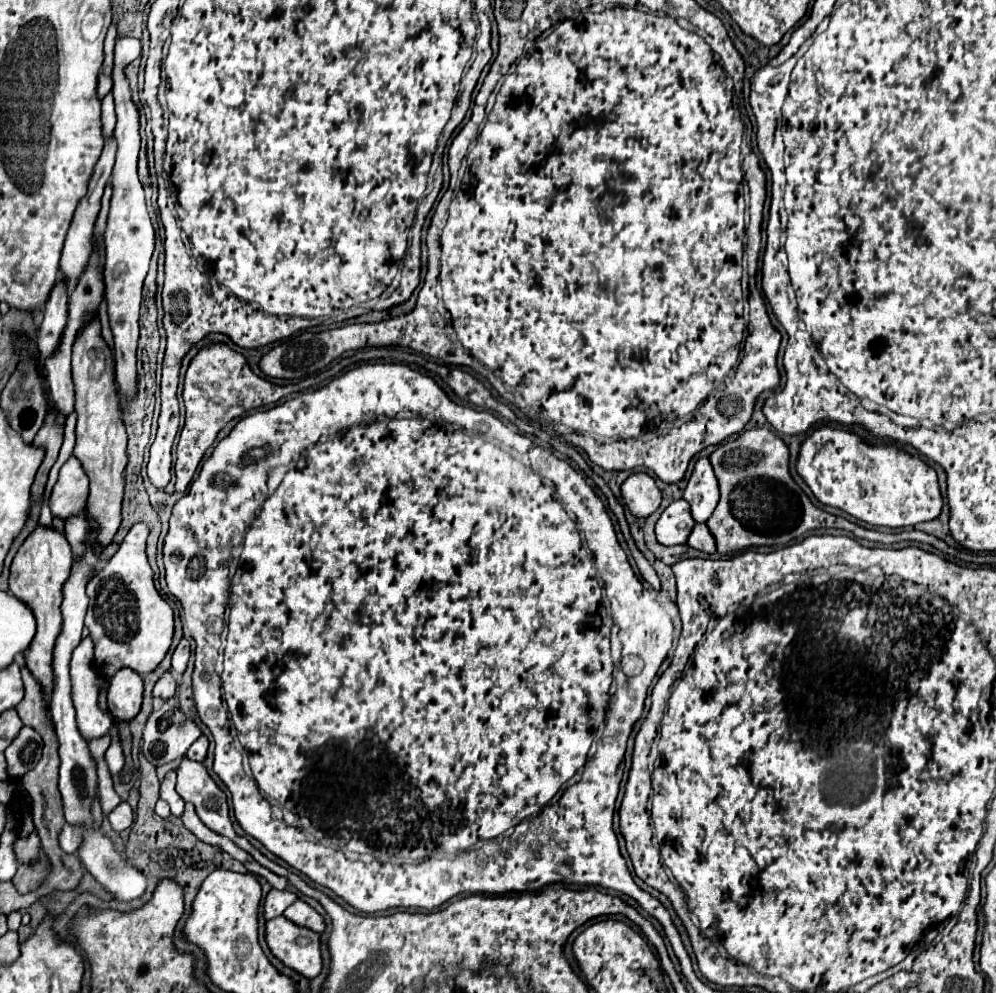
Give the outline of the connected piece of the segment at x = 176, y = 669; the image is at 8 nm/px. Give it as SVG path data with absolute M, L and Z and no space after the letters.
M182 638L172 654L172 672L182 676L186 666L188 666L188 658L190 658L190 644L188 644L188 640Z

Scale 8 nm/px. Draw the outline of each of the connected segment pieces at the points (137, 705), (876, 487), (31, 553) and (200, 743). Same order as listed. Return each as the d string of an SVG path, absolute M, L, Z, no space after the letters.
M128 668L110 678L108 710L116 720L134 720L142 708L142 678Z
M820 426L800 444L796 472L810 486L818 502L844 510L850 516L868 522L872 526L904 528L934 520L942 512L942 494L938 488L938 478L936 472L926 462L890 444L866 444L864 438L860 438L858 434L842 430L838 426Z
M36 526L36 530L26 538L26 542L20 546L12 568L10 568L10 592L22 600L36 618L36 636L30 642L30 646L22 652L24 666L32 672L32 676L42 686L44 698L50 700L52 688L54 688L54 670L52 670L52 652L56 638L62 630L62 586L68 580L72 570L72 552L64 538L64 534L56 532L54 528Z
M200 736L186 752L186 758L190 760L196 760L196 762L204 762L206 758L206 752L208 752L208 738L206 736Z

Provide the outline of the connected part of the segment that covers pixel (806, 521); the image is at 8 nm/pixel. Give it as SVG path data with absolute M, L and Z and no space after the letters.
M768 428L744 430L740 436L718 444L718 448L710 454L708 460L714 466L714 474L720 486L720 502L714 514L706 520L706 526L716 540L716 548L720 554L736 554L750 546L784 546L790 540L800 538L808 530L840 528L852 532L856 538L864 538L880 544L896 544L908 540L908 542L930 544L940 552L954 556L952 546L926 532L912 530L900 534L884 534L884 532L860 528L858 524L852 524L844 518L838 518L834 514L816 508L788 472L786 444Z

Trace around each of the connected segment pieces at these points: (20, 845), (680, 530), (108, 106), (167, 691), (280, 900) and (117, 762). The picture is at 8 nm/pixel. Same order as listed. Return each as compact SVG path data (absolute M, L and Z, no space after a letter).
M32 832L26 840L16 840L14 844L16 850L16 858L20 864L34 864L38 858L38 850L40 850L40 838L36 832Z
M686 500L672 502L656 522L656 538L664 546L686 544L686 536L694 528L694 520L690 516L690 506Z
M112 92L108 93L101 100L101 121L103 124L103 136L109 140L114 132L116 125L116 113Z
M166 672L154 686L154 696L162 698L162 700L170 700L176 692L176 680L172 678L170 672Z
M270 890L266 900L264 900L264 918L270 920L270 918L276 918L276 916L282 916L282 912L296 900L296 894L294 892L288 892L288 890Z
M116 724L110 730L110 736L112 736L112 744L106 750L106 764L108 764L108 768L110 768L112 774L120 774L122 768L124 768L124 754L122 754L122 748L120 748L120 738L118 738Z

